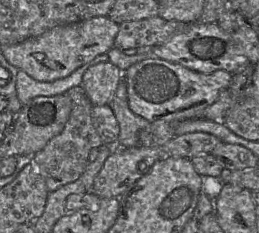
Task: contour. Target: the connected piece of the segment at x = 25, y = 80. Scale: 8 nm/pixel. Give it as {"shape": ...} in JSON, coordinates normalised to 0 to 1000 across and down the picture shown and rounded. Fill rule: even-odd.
{"shape":[[[340,266],[270,322],[193,352],[135,343],[73,296],[62,356],[66,416],[89,451],[100,451],[135,416],[247,403],[278,373],[313,369],[320,322],[344,288]]]}

